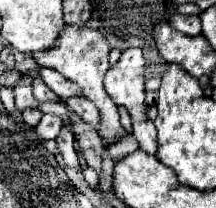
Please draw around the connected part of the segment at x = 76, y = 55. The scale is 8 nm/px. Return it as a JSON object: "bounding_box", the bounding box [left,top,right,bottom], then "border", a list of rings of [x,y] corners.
{"bounding_box":[34,26,126,142],"border":[[[66,26],[66,30],[62,30],[60,34],[60,40],[58,44],[52,48],[52,50],[46,50],[46,52],[36,52],[34,54],[34,60],[40,64],[40,66],[46,66],[46,68],[54,68],[58,70],[64,78],[76,82],[84,96],[94,102],[94,106],[100,110],[100,122],[96,124],[96,132],[100,134],[102,140],[108,140],[108,142],[120,142],[124,140],[126,136],[126,130],[124,126],[120,124],[120,116],[118,116],[118,108],[116,104],[112,102],[112,98],[108,98],[106,90],[104,90],[104,74],[106,70],[110,68],[110,62],[108,62],[108,54],[110,54],[110,46],[108,46],[108,40],[104,38],[104,34],[96,28],[88,28],[88,26]]]}

